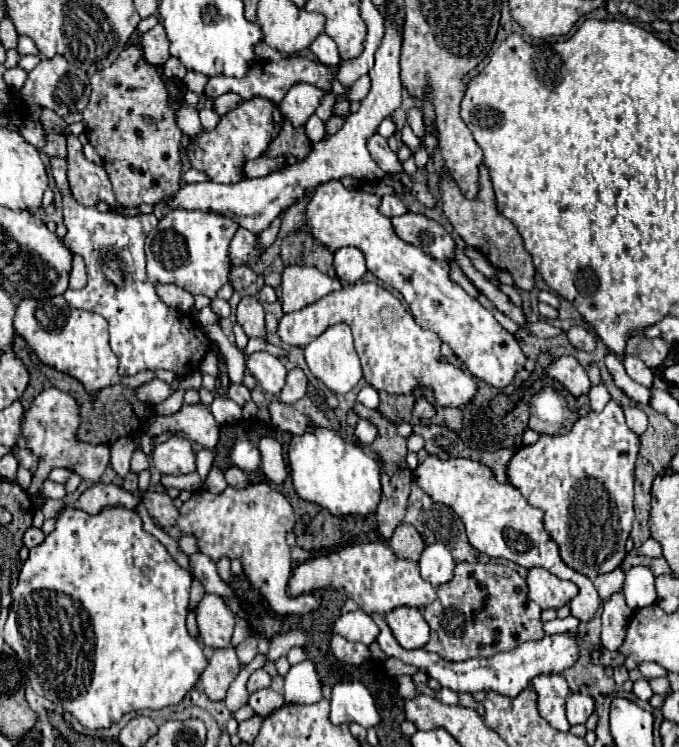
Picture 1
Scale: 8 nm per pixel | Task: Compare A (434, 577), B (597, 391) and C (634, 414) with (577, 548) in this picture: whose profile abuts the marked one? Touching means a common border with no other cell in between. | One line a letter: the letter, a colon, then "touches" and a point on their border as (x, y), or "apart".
A: apart
B: touches (603, 407)
C: touches (626, 422)

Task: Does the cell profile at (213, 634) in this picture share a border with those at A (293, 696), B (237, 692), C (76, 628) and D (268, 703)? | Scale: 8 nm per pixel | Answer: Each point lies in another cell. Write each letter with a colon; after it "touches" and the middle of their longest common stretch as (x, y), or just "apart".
A: apart
B: apart
C: touches (201, 643)
D: apart

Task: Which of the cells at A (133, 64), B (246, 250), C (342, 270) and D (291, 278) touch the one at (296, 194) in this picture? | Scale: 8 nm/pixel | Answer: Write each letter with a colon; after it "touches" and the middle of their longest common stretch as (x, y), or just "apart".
A: touches (174, 193)
B: touches (248, 230)
C: apart
D: apart

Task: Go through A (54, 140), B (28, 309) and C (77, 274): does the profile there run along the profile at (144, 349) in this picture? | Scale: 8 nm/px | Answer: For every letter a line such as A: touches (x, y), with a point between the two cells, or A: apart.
A: touches (58, 156)
B: touches (111, 348)
C: touches (85, 268)

